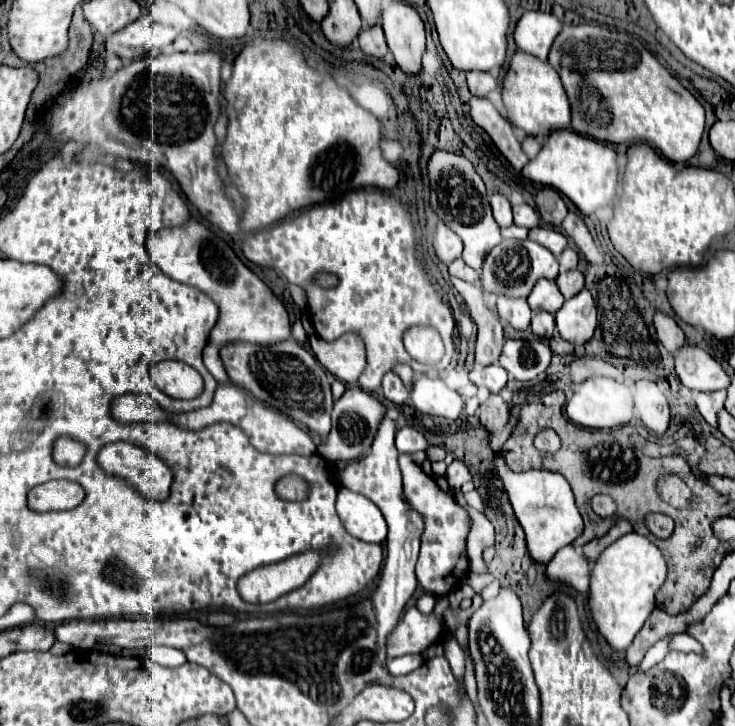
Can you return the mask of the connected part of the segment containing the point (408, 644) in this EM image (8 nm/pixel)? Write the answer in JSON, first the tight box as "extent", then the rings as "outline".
{"extent":[387,607,443,657],"outline":[[[409,607],[391,633],[387,643],[389,657],[401,657],[407,653],[423,653],[433,641],[441,639],[443,623],[431,613],[423,615],[417,607]]]}

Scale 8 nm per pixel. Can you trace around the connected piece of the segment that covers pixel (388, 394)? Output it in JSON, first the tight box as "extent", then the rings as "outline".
{"extent":[381,371,409,405],"outline":[[[389,371],[385,374],[385,377],[382,379],[381,387],[385,399],[391,401],[391,403],[402,405],[405,403],[405,399],[409,397],[409,391],[407,391],[407,387],[403,384],[401,377],[393,371]]]}

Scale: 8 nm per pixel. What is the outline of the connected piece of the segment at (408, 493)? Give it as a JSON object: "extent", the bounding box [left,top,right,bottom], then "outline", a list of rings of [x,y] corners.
{"extent":[399,452,469,595],"outline":[[[424,452],[399,455],[399,467],[401,467],[401,475],[403,475],[403,493],[409,501],[409,505],[417,513],[421,513],[421,517],[425,521],[425,529],[421,533],[421,551],[419,551],[419,559],[417,559],[417,567],[415,567],[417,581],[421,583],[421,587],[425,591],[429,591],[433,595],[445,595],[453,589],[453,585],[459,579],[463,579],[463,575],[465,575],[463,571],[467,571],[467,563],[465,563],[465,569],[461,569],[463,567],[461,563],[465,561],[465,539],[467,539],[467,531],[469,531],[467,513],[463,511],[463,507],[457,505],[445,477],[433,474],[431,462]]]}

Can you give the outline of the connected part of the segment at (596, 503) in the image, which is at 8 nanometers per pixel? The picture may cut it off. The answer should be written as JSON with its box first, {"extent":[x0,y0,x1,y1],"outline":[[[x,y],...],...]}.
{"extent":[591,495,615,517],"outline":[[[595,495],[591,499],[591,507],[599,517],[611,517],[615,513],[615,501],[609,495]]]}

